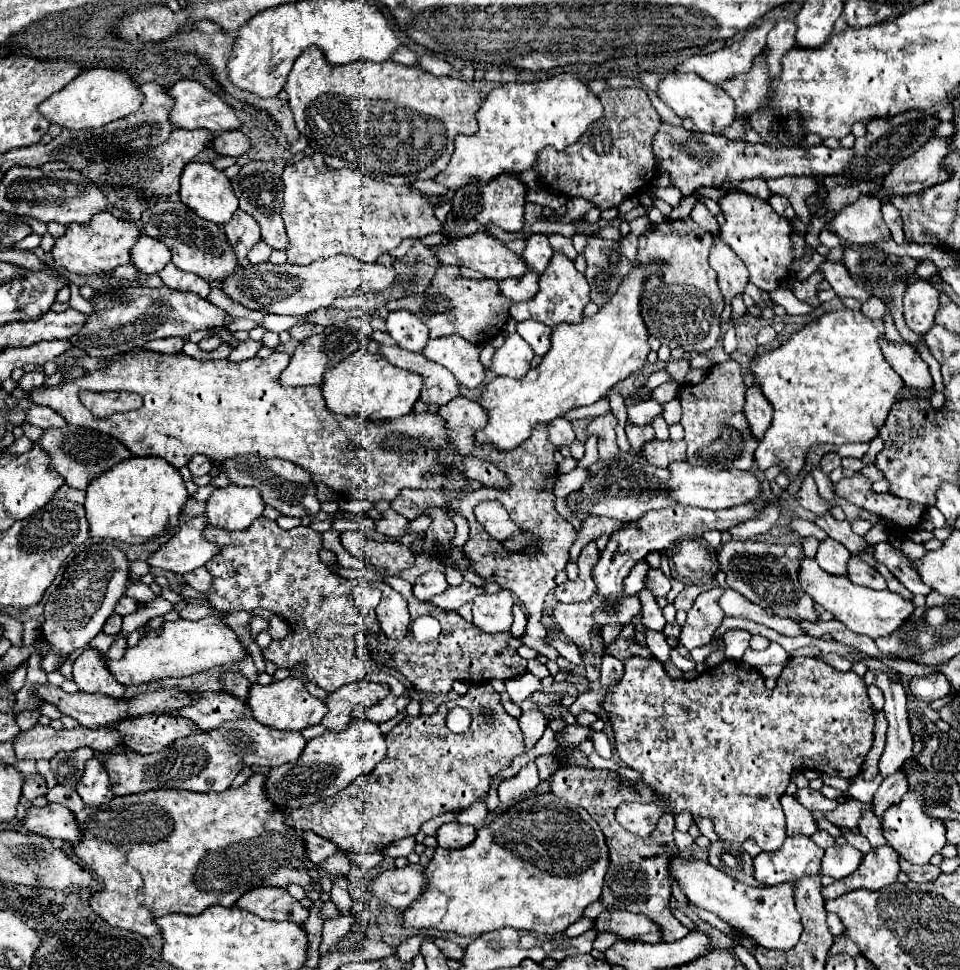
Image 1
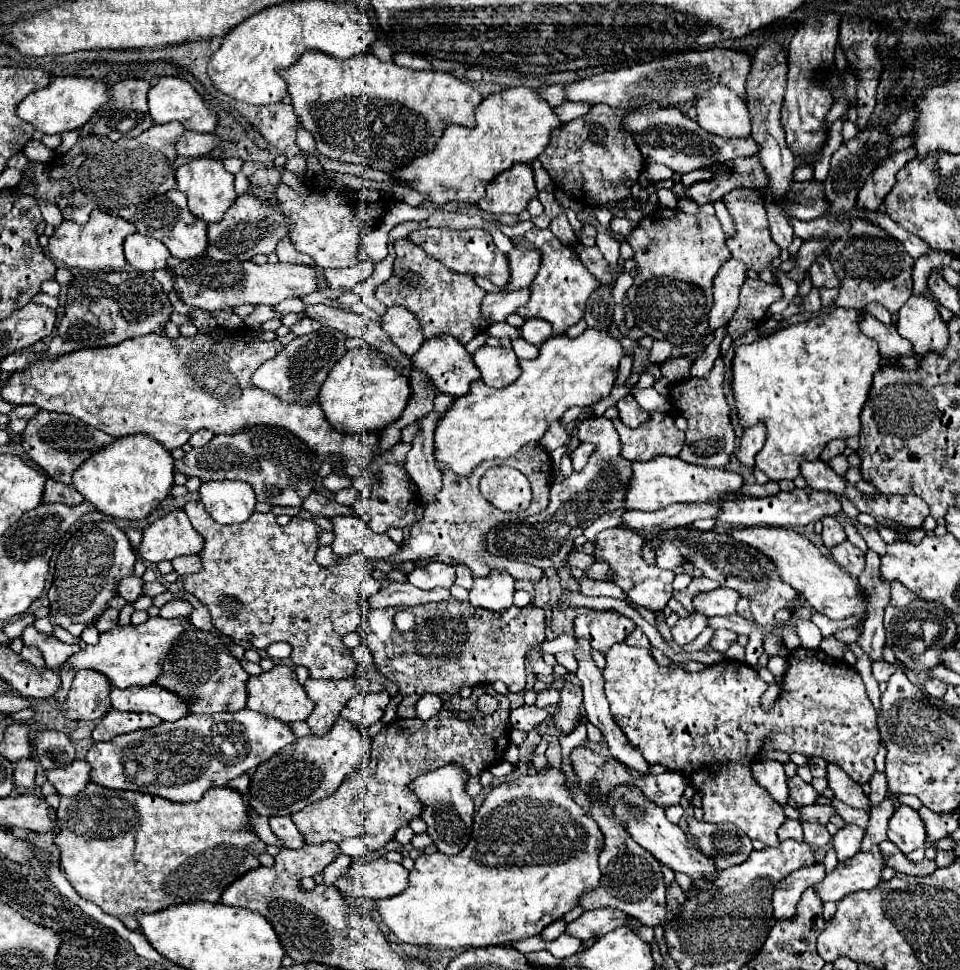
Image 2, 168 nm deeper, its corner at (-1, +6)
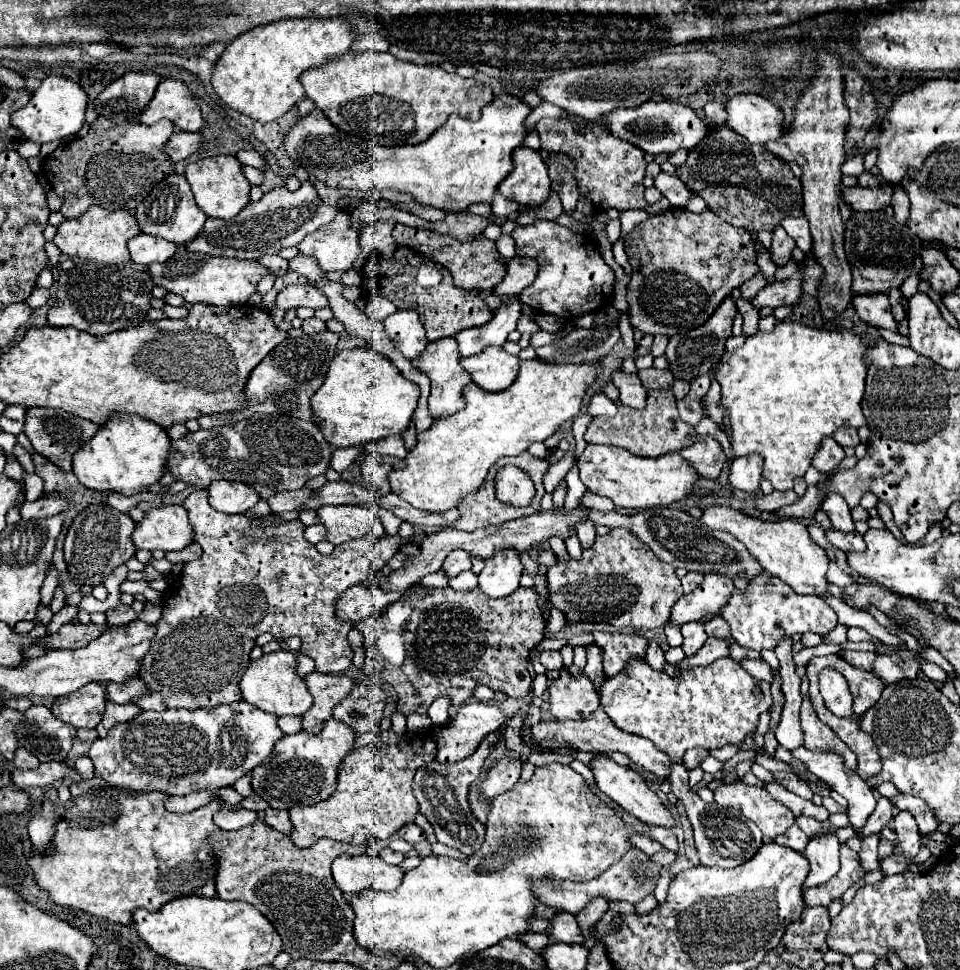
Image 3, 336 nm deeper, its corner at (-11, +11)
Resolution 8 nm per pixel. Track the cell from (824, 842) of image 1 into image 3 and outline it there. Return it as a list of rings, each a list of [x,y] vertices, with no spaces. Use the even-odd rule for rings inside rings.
[[[798,816],[794,822],[796,822],[796,826],[798,826],[800,830],[804,830],[804,834],[806,834],[808,838],[812,838],[812,836],[820,836],[820,834],[822,834],[822,824],[820,824],[818,820],[814,820],[814,818]]]

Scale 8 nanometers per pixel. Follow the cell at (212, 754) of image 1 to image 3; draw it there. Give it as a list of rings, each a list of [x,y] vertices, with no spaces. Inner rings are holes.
[[[244,700],[216,706],[216,708],[198,708],[198,710],[164,710],[164,712],[140,712],[132,720],[124,724],[116,724],[106,738],[98,738],[92,742],[88,756],[94,762],[94,772],[98,778],[108,782],[110,786],[124,788],[130,792],[164,792],[186,796],[190,792],[200,790],[216,790],[224,786],[232,786],[238,778],[248,774],[254,766],[264,764],[272,752],[276,740],[284,734],[276,724],[278,716],[268,714]]]

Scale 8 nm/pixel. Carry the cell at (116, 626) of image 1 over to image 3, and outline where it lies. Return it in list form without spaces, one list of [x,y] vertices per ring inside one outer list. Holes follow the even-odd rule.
[[[118,604],[118,606],[110,608],[110,610],[106,610],[106,618],[108,618],[110,626],[124,626],[124,624],[130,624],[132,620],[136,620],[138,614],[130,606]]]

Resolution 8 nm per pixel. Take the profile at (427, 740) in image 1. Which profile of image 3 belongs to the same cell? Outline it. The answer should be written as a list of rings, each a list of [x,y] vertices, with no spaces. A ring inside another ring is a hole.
[[[382,732],[376,740],[376,744],[364,746],[354,750],[352,754],[348,754],[340,768],[338,768],[338,784],[336,784],[336,792],[314,804],[314,806],[296,806],[290,810],[290,822],[292,822],[292,834],[290,840],[298,846],[298,848],[308,848],[314,842],[318,842],[318,838],[332,838],[338,842],[346,842],[346,844],[364,844],[368,840],[386,840],[390,838],[394,832],[398,832],[404,824],[414,822],[414,816],[418,812],[418,802],[412,794],[412,778],[414,772],[420,766],[426,766],[430,762],[436,760],[436,740],[430,736],[430,732],[422,732],[422,734],[402,734],[398,736],[396,732]]]

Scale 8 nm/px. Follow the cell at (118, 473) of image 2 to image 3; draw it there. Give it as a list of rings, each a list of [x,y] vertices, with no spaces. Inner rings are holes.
[[[116,412],[116,416],[108,418],[88,440],[82,444],[80,452],[72,458],[72,472],[92,490],[116,490],[120,494],[132,496],[144,492],[150,484],[156,484],[164,474],[164,460],[168,458],[170,438],[164,428],[154,424],[152,420],[144,420],[142,416],[128,416],[124,412]]]

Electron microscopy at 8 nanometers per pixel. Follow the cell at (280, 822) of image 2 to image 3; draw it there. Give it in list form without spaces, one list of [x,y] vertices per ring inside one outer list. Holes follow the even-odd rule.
[[[268,808],[264,822],[266,822],[270,828],[280,830],[280,832],[286,834],[286,836],[288,836],[290,830],[292,830],[292,822],[290,822],[288,810],[274,810],[274,808]]]

